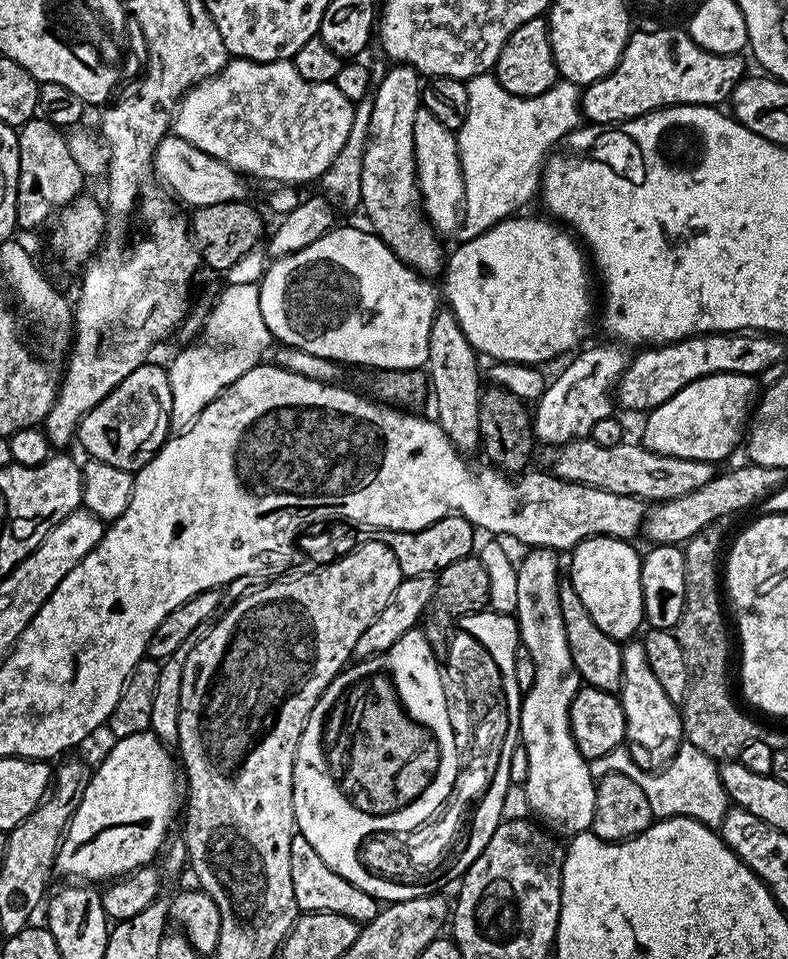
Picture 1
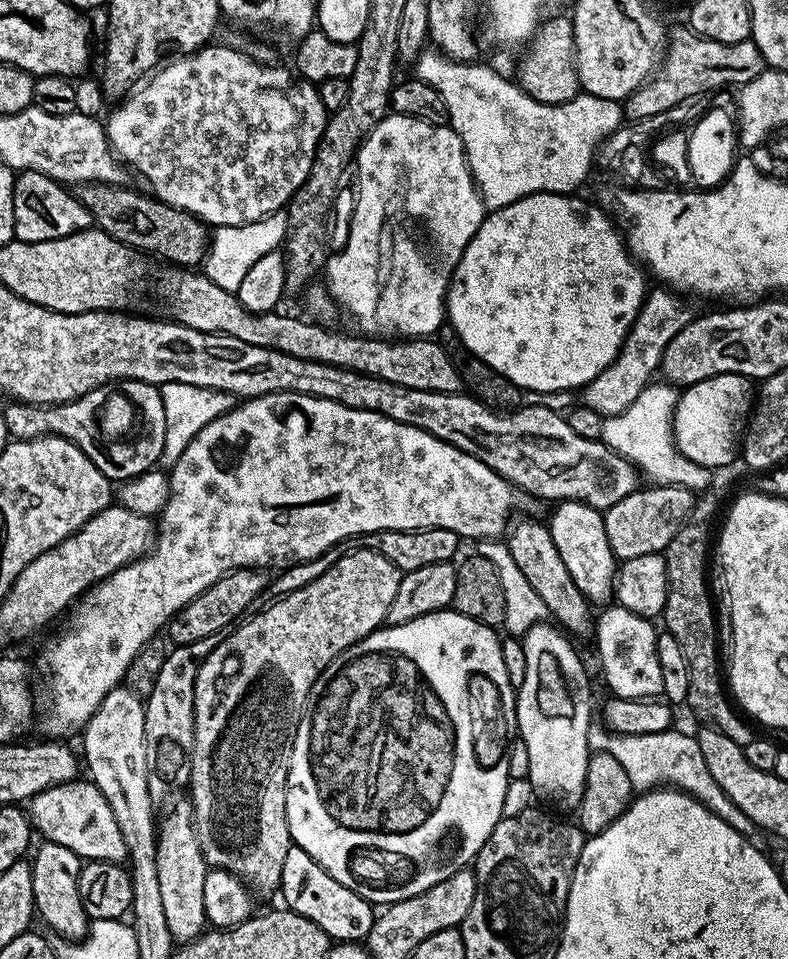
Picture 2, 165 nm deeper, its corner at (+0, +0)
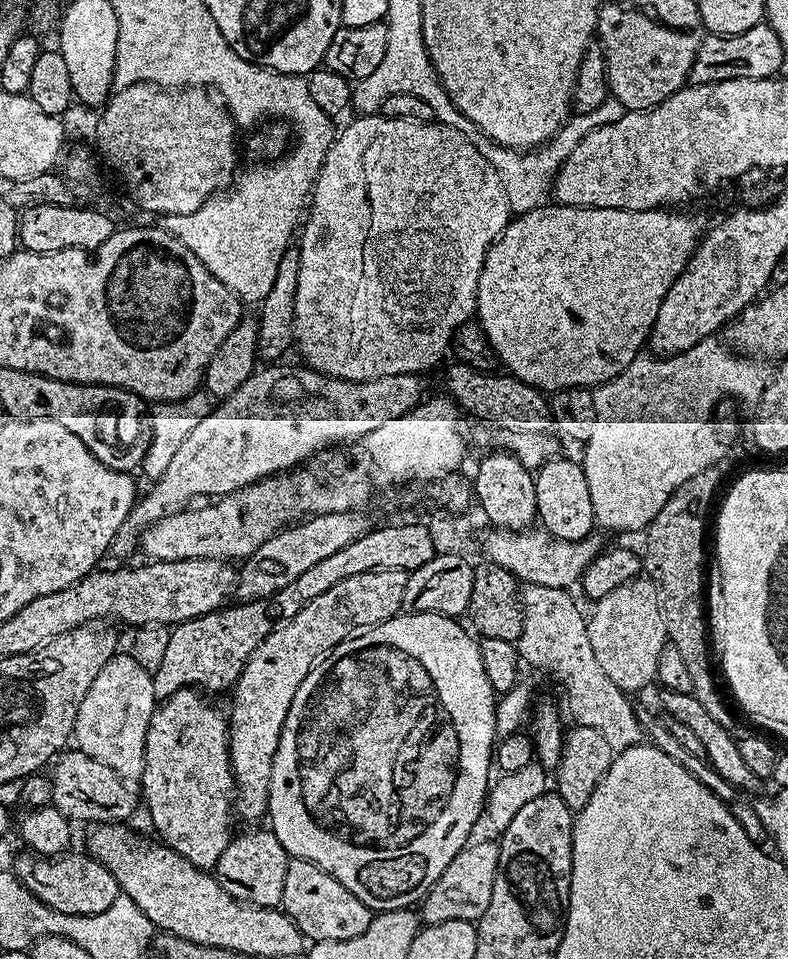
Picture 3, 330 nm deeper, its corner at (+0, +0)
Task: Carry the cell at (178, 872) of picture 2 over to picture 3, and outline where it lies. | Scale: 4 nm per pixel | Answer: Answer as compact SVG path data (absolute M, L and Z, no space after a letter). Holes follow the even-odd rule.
M183 688L157 703L146 730L142 800L148 803L148 816L161 836L159 839L186 862L212 870L218 858L222 858L222 850L234 838L234 781L228 757L228 721L225 713L220 713L207 699L211 700L195 688Z

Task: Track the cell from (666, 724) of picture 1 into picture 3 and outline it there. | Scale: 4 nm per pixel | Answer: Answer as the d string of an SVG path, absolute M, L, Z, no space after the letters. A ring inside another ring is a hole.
M647 578L631 580L606 594L606 598L591 605L592 616L587 617L590 646L594 646L594 658L602 665L606 678L614 682L623 692L635 694L639 688L656 680L658 654L666 642L664 615L660 599L656 596L656 585Z

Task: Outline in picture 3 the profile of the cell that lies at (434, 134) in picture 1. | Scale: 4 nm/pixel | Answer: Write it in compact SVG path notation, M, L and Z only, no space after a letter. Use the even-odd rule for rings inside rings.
M379 114L357 115L355 119L353 124L342 128L333 140L312 189L306 223L303 225L304 237L298 245L300 269L298 290L294 298L294 340L298 348L300 344L300 352L304 355L303 363L324 376L337 376L340 380L377 380L383 376L407 372L420 374L423 373L423 368L430 367L446 352L452 339L452 331L473 319L472 311L477 311L478 278L482 274L484 259L489 246L504 233L510 219L506 190L494 166L490 166L490 162L486 162L475 143L456 128L449 128L447 124L439 122L402 122Z

